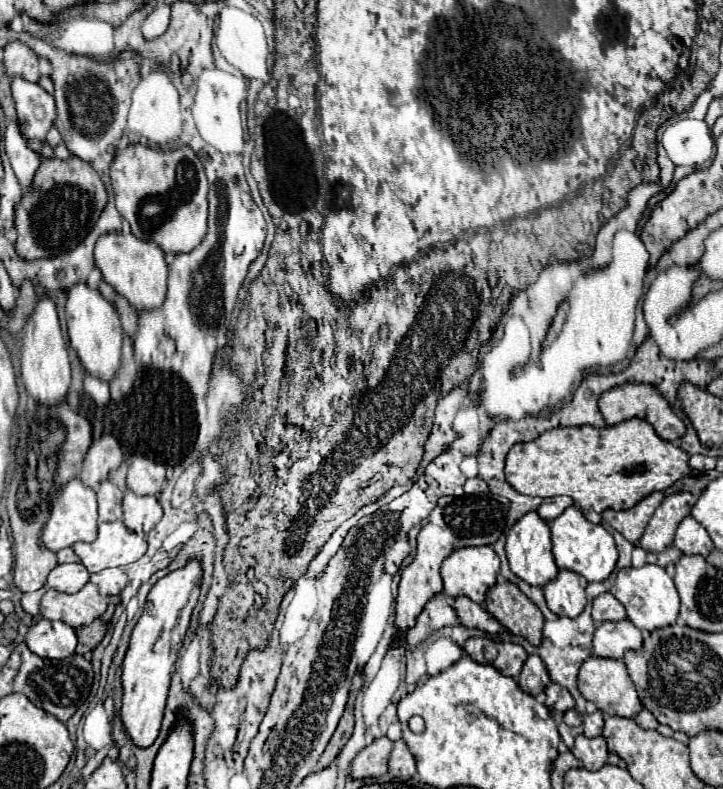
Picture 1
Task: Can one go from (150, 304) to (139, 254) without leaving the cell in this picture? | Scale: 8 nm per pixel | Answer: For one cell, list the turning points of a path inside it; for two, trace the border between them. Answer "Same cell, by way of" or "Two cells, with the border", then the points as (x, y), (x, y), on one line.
Same cell, by way of (141, 279)

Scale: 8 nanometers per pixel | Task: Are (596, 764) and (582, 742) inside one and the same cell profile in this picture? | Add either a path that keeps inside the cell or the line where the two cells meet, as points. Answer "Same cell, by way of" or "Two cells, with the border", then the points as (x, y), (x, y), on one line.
Same cell, by way of (592, 758)

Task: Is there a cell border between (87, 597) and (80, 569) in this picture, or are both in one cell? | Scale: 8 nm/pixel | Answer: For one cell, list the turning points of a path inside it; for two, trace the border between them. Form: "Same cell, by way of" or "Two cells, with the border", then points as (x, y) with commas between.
Two cells, with the border (49, 587), (54, 588), (54, 590), (57, 590), (58, 592), (63, 592), (66, 594), (75, 594), (76, 592), (79, 592), (90, 581)

